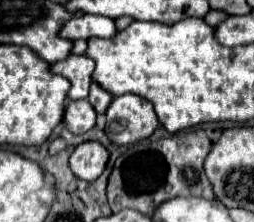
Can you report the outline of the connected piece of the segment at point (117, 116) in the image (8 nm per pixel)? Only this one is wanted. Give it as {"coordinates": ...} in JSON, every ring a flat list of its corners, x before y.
{"coordinates":[[123,94,119,98,113,98,105,114,107,114,105,132,117,146,145,140,159,126,151,102,139,98,137,94]]}

